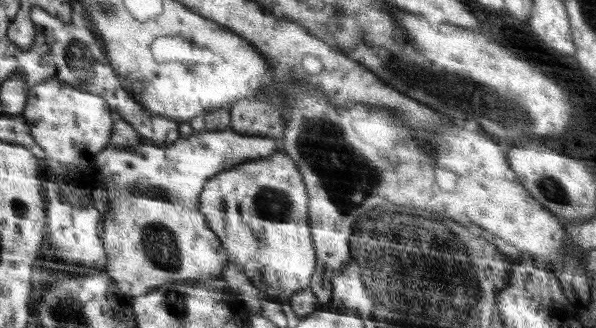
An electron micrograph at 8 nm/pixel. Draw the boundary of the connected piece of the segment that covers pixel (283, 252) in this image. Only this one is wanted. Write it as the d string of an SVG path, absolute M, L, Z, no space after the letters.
M279 148L271 157L243 162L220 176L214 176L201 193L198 209L220 237L229 258L241 268L253 286L277 298L275 301L282 305L289 296L309 288L311 275L315 271L316 257L309 230L307 199L307 186L297 164L285 150Z

